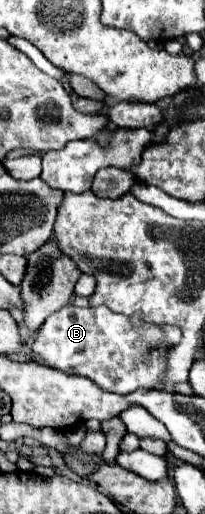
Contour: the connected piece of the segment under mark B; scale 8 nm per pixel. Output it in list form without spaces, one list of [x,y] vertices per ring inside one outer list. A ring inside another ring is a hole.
[[[74,304],[50,314],[32,342],[36,362],[70,376],[84,376],[106,392],[130,394],[138,388],[154,388],[164,382],[168,368],[166,332],[162,326],[146,322],[142,314],[116,314],[106,306],[80,308]]]

